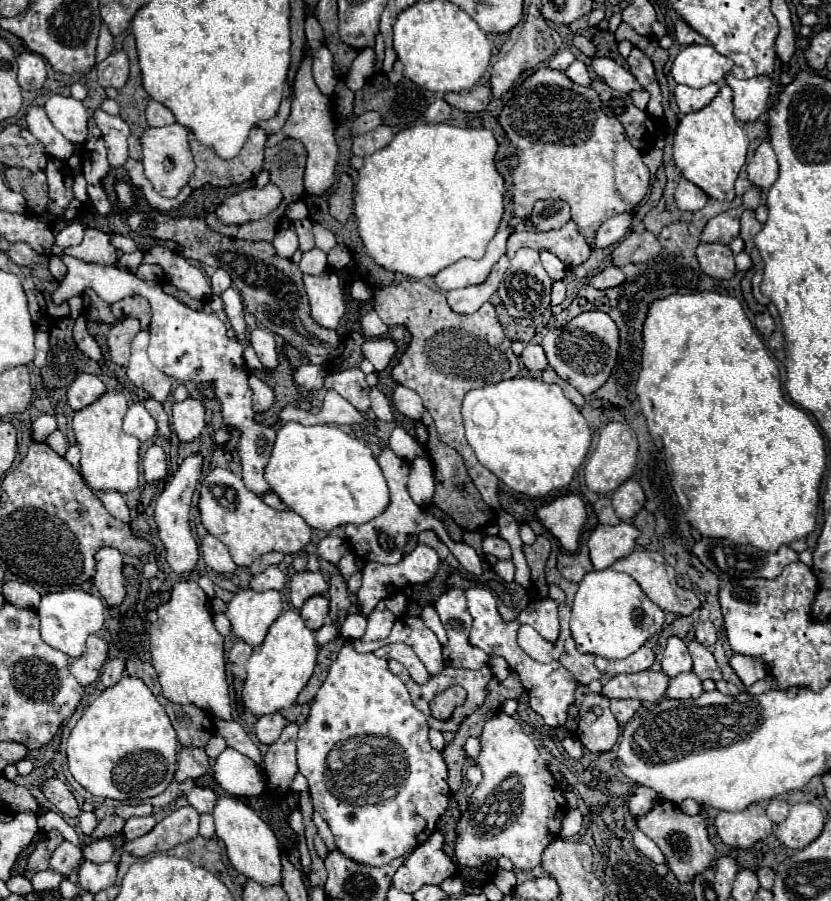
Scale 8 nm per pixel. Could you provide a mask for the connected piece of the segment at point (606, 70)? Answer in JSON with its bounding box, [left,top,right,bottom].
[591,58,643,92]

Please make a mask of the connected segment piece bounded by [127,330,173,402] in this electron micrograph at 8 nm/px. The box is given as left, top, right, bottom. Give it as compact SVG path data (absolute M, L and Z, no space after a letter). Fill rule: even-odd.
M139 332L131 342L131 358L127 366L127 378L137 386L143 388L151 398L165 402L171 392L171 378L159 372L147 358L147 344L149 332Z

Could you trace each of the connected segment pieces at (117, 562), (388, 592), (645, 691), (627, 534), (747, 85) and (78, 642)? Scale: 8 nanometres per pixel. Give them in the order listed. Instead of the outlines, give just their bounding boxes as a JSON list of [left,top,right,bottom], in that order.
[[93,548,125,606],[357,546,439,616],[601,670,669,702],[587,524,639,570],[725,74,771,122],[37,590,103,656]]

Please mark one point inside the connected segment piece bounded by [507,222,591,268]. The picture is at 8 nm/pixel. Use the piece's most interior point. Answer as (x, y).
(566, 243)

